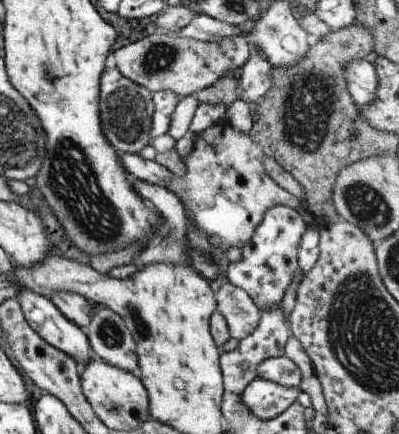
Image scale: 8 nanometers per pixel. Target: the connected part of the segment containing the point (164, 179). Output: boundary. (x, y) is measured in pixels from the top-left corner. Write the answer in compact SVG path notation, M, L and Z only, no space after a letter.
M119 153L119 158L128 174L142 181L166 186L174 179L174 174L154 160L142 159L138 154Z

